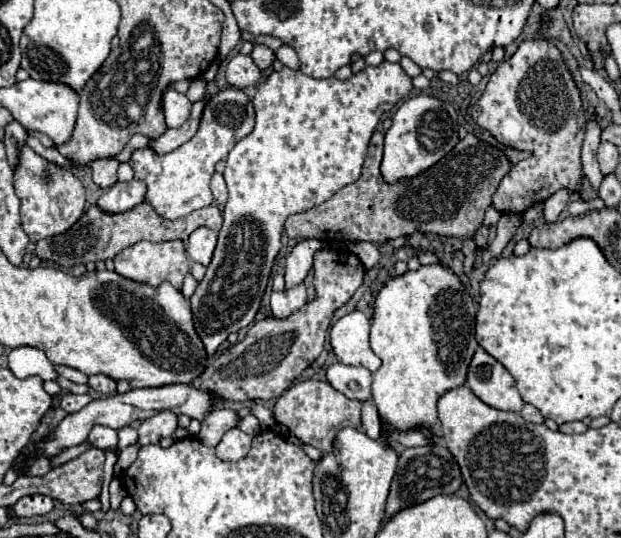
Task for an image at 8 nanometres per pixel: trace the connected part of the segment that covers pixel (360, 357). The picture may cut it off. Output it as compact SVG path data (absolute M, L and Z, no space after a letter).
M350 312L330 328L330 346L338 362L364 366L370 372L380 368L380 358L370 348L370 320L364 312Z

